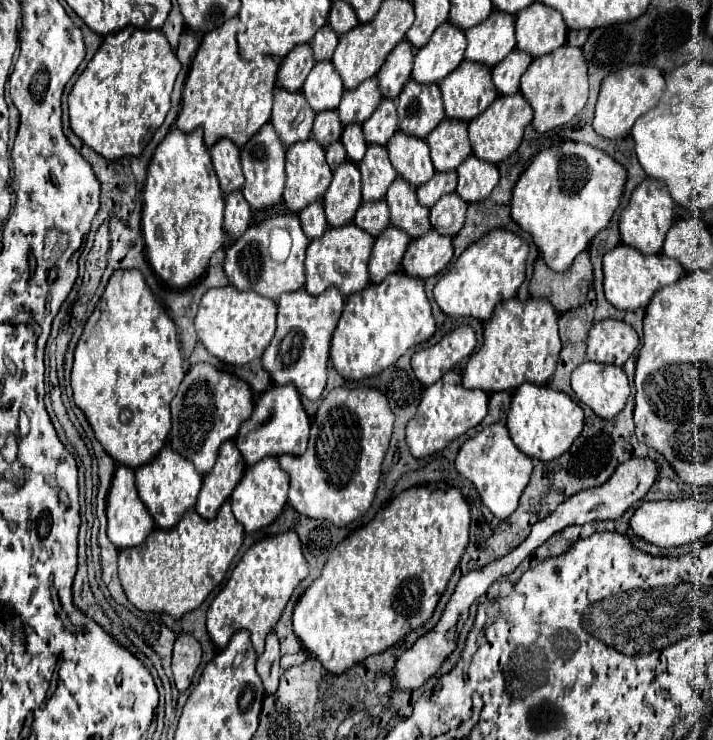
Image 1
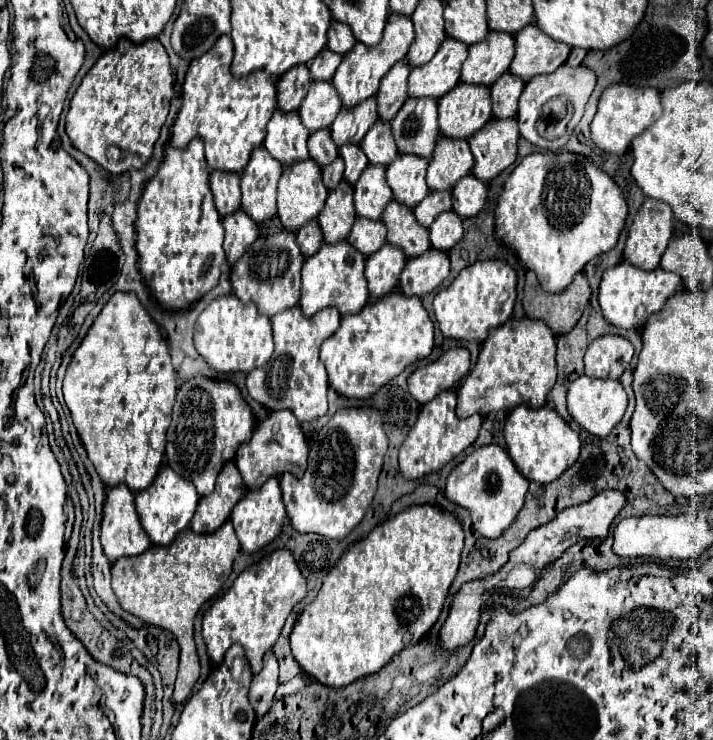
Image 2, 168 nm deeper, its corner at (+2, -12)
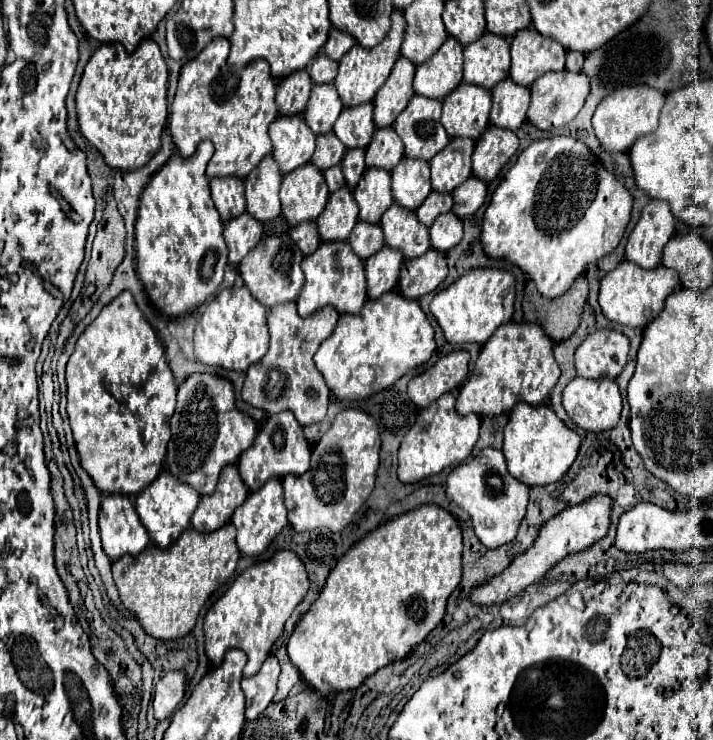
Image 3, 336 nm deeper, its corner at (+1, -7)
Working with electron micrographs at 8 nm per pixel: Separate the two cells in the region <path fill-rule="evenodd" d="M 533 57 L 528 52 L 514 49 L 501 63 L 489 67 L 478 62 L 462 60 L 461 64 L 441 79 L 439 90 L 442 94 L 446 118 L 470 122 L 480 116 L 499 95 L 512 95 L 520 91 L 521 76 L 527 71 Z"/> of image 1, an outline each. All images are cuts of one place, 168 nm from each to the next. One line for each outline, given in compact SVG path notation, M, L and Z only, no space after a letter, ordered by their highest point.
M514 49L501 63L492 66L492 80L500 95L508 96L520 91L521 76L532 60L528 52Z
M462 60L461 64L441 79L439 90L442 94L446 118L470 122L480 116L493 101L499 97L499 91L492 80L492 67L470 60Z

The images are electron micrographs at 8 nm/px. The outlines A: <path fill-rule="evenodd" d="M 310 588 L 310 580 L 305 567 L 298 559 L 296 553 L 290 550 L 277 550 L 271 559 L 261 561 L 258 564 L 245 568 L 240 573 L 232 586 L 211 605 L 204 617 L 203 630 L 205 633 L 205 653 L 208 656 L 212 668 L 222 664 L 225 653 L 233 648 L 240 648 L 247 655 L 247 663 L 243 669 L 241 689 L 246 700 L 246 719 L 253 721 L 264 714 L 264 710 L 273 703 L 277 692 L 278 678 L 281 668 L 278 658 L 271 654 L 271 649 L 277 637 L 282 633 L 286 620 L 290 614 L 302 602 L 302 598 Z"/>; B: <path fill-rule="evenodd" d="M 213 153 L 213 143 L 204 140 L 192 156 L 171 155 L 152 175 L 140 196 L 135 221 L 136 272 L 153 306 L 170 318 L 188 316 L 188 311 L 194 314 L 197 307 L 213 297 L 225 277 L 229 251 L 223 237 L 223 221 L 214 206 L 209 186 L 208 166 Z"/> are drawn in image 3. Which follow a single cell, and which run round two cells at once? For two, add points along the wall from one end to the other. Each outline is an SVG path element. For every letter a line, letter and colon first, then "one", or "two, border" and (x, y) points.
A: two, border (271, 654), (255, 673), (243, 676)
B: one

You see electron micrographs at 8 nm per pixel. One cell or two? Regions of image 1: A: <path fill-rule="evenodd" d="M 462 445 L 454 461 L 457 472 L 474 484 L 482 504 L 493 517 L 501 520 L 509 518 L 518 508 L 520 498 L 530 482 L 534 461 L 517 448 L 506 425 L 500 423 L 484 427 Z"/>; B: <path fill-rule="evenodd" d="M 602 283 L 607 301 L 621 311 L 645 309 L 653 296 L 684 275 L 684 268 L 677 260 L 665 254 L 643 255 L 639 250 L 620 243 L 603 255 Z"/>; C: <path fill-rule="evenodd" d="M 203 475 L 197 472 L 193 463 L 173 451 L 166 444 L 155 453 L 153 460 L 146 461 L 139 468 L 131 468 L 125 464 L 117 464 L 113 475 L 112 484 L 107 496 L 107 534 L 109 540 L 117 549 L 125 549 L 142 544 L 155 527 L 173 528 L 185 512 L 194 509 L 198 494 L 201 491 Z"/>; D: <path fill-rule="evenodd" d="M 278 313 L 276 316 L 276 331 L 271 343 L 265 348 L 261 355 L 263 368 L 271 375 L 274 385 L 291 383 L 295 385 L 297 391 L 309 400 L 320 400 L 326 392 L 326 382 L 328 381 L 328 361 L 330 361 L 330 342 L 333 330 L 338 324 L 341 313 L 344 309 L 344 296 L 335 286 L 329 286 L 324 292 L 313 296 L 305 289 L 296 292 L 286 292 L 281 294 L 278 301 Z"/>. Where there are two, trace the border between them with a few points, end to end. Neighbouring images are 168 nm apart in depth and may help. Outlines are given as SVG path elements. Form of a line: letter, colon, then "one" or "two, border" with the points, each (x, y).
A: one
B: one
C: two, border (134, 468), (134, 484), (138, 497), (148, 509), (156, 526)
D: one

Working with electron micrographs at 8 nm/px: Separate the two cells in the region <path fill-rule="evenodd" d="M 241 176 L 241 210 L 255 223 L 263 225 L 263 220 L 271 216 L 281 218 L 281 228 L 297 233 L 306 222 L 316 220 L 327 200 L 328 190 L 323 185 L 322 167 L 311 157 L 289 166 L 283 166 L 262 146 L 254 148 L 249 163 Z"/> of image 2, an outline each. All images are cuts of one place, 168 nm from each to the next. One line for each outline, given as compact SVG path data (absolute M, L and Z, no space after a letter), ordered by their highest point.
M262 146L254 148L241 176L241 210L255 223L277 218L278 180L283 165Z
M311 157L289 166L283 167L278 180L277 220L281 218L281 228L297 233L299 227L306 222L316 220L323 210L327 200L328 190L323 185L322 167L319 167Z

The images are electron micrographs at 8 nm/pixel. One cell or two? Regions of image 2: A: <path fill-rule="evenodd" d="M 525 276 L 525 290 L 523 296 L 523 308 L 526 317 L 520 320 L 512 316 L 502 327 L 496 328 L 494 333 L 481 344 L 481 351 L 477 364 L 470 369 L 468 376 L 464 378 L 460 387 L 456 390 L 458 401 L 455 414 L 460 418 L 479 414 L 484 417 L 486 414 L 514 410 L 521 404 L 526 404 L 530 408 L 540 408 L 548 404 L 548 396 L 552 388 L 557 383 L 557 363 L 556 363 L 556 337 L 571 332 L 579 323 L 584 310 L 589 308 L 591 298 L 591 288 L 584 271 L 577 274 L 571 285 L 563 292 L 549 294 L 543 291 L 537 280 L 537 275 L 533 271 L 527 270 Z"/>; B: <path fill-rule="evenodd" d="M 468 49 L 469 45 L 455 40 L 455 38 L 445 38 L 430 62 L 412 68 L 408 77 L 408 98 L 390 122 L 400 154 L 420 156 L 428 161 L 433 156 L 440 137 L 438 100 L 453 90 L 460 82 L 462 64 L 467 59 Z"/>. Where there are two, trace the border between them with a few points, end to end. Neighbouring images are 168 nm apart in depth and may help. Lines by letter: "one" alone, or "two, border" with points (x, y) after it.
A: two, border (526, 317), (540, 319), (556, 336)
B: two, border (408, 97), (429, 96), (437, 100)

